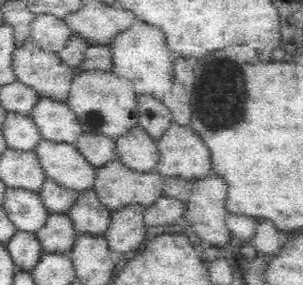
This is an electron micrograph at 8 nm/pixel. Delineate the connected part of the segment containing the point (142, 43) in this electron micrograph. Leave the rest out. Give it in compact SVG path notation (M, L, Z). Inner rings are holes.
M136 21L129 28L122 29L110 37L106 43L107 55L110 56L110 71L117 77L131 82L134 93L152 96L160 101L161 97L173 85L172 60L174 56L166 47L162 31L154 26Z

